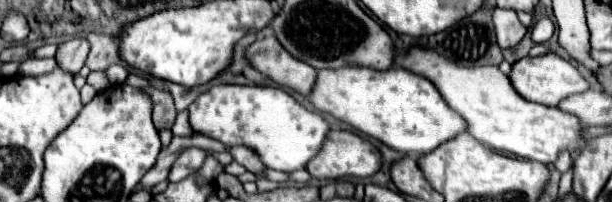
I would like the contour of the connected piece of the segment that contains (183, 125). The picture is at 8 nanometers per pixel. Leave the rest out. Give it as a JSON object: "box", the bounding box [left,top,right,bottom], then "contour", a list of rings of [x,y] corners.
{"box":[172,111,192,137],"contour":[[[182,111],[182,113],[176,117],[176,121],[174,121],[174,125],[172,125],[172,133],[178,135],[178,137],[190,137],[190,135],[192,135],[192,129],[190,129],[190,125],[188,125],[188,113],[186,113],[186,111]]]}

